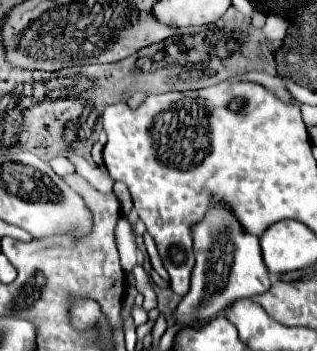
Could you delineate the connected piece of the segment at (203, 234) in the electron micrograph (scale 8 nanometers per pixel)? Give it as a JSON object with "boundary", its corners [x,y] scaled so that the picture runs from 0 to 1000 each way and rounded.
{"boundary":[[[669,587],[644,627],[606,650],[606,672],[612,724],[625,729],[625,798],[606,798],[593,838],[549,883],[549,906],[568,923],[562,946],[599,934],[612,917],[644,923],[713,889],[744,855],[826,838],[852,821],[852,781],[820,724],[820,678],[770,661],[707,587]]]}

